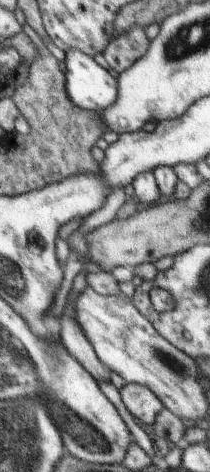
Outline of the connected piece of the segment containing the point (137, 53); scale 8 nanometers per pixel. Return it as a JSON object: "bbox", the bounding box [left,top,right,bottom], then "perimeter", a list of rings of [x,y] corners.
{"bbox":[103,27,150,74],"perimeter":[[[133,27],[128,32],[112,37],[103,51],[104,59],[112,70],[121,74],[147,54],[150,42],[144,34],[144,29]]]}

